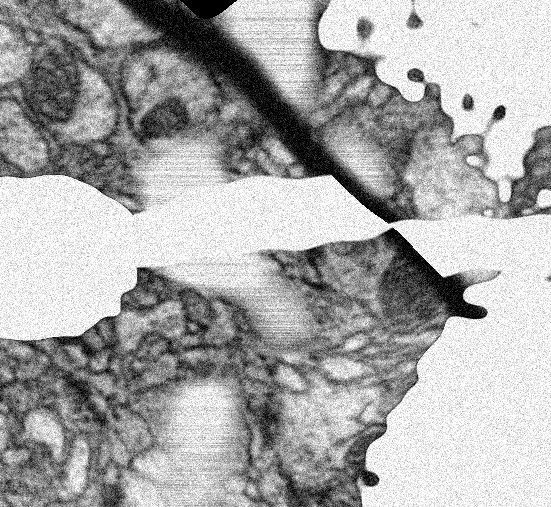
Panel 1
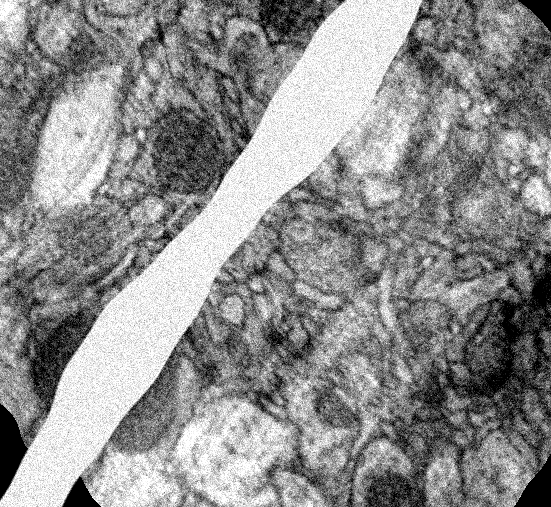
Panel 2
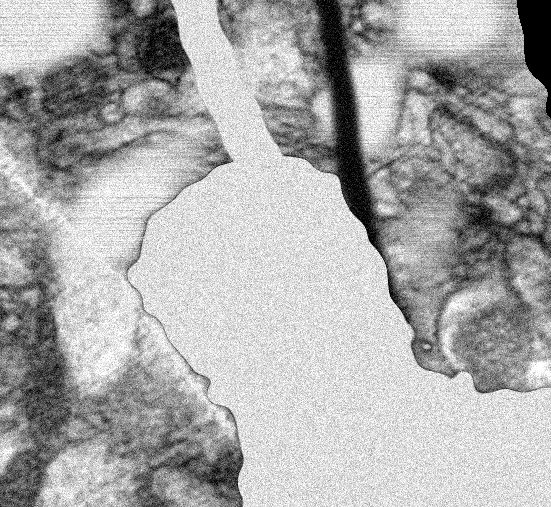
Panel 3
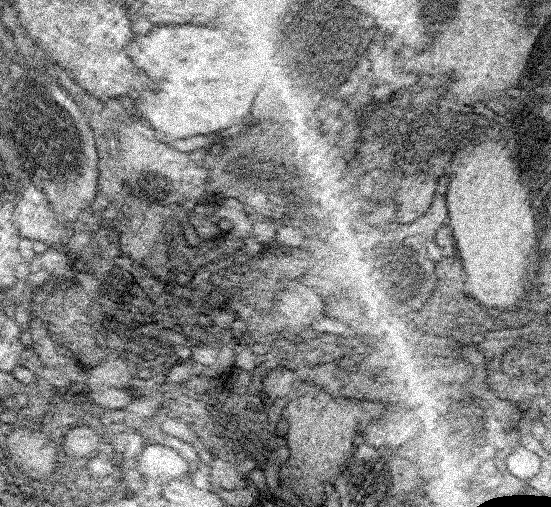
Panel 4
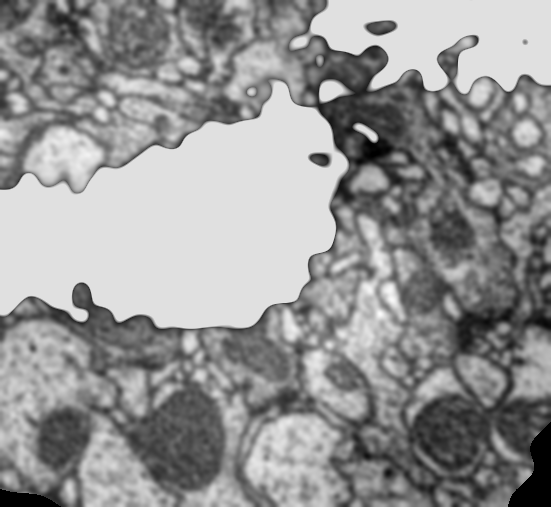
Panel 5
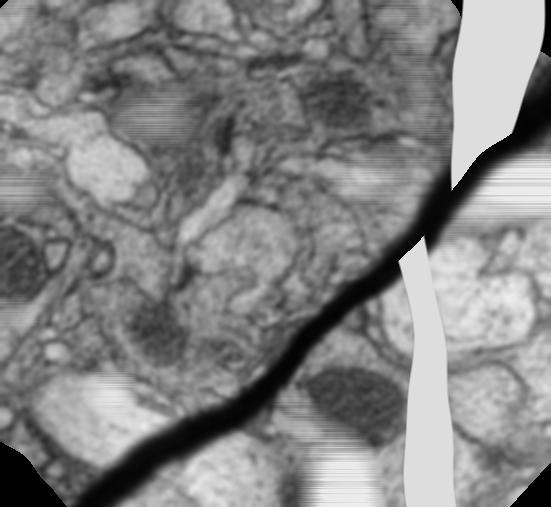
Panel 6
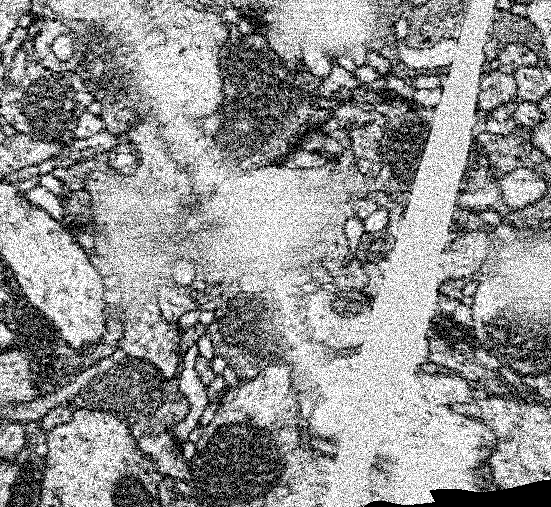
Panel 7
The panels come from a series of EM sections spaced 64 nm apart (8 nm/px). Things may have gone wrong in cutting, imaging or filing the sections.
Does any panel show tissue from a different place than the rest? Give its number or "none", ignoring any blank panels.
none

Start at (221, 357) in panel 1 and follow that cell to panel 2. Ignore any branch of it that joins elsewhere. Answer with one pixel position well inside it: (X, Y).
(417, 229)

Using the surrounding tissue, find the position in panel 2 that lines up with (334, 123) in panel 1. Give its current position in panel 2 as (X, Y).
(83, 281)

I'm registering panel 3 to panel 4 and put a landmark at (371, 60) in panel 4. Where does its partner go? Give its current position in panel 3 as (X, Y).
(214, 450)

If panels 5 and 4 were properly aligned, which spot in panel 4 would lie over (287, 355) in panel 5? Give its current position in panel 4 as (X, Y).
(229, 186)

